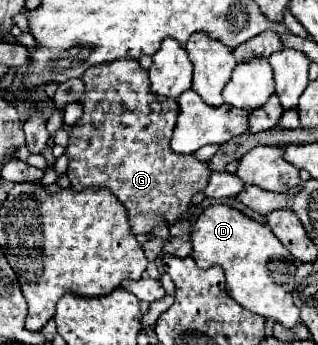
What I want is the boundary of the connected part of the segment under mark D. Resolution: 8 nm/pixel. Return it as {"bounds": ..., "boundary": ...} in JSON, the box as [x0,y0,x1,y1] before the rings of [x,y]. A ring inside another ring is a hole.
{"bounds":[192,204,300,328],"boundary":[[[214,204],[204,208],[192,230],[192,258],[200,268],[220,264],[226,272],[226,292],[246,310],[272,318],[286,328],[292,328],[300,320],[300,308],[294,304],[292,292],[286,284],[278,284],[272,276],[272,262],[276,262],[276,250],[284,250],[284,244],[268,230],[266,224],[256,222],[240,210]],[[264,284],[268,288],[264,288]],[[268,290],[268,292],[264,292]]]}

